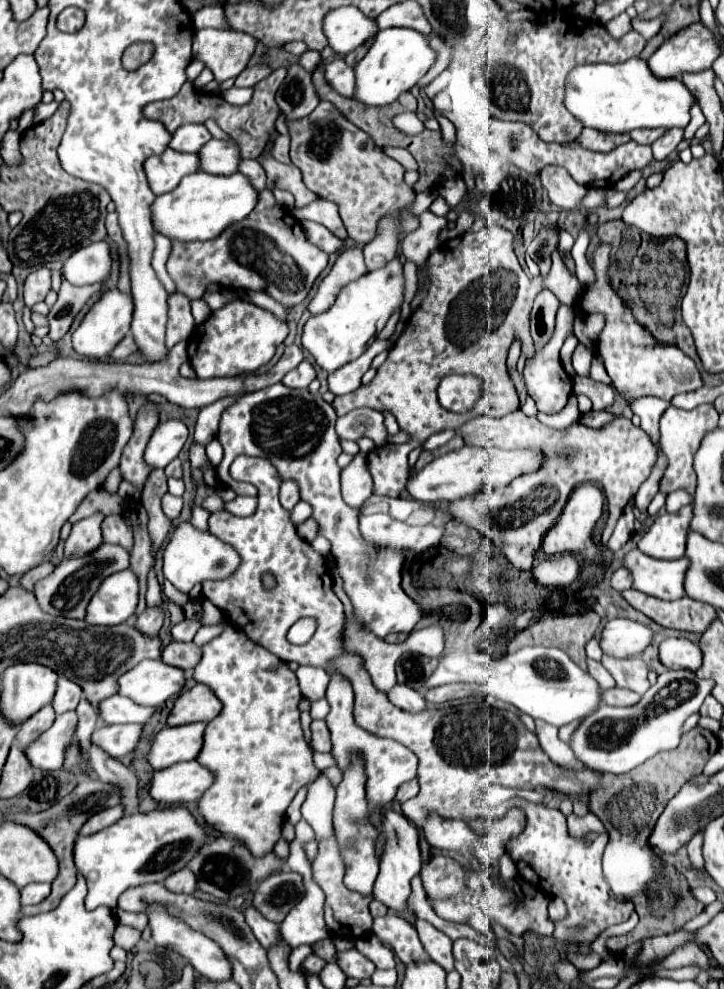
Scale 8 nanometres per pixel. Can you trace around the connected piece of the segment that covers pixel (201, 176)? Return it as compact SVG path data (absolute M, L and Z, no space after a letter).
M194 172L192 176L186 176L180 180L178 188L156 196L156 200L150 206L152 212L152 224L158 234L180 240L180 242L194 242L194 240L212 240L222 230L234 222L244 220L256 206L258 194L252 188L250 180L234 172L230 176L212 176L204 172Z

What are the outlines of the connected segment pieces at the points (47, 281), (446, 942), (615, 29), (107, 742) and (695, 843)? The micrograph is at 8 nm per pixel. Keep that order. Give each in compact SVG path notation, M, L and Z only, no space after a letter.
M40 268L36 272L32 272L26 282L24 282L24 302L26 306L34 306L36 302L42 302L46 298L46 294L52 288L52 278L50 278L50 270L48 268Z
M414 922L414 928L418 932L418 938L424 946L424 950L428 952L428 956L440 964L446 972L454 970L454 954L452 954L452 940L436 930L432 924L428 922Z
M622 12L622 14L614 16L614 18L606 24L606 30L608 30L614 38L624 36L626 32L630 32L630 30L632 30L632 26L630 26L630 16L628 16L626 12Z
M116 724L116 726L102 726L96 728L92 734L92 744L108 752L112 758L126 756L134 752L140 740L142 724Z
M702 832L696 834L696 836L688 842L686 850L688 850L690 866L692 866L696 872L700 872L700 870L704 868L704 860L702 860Z

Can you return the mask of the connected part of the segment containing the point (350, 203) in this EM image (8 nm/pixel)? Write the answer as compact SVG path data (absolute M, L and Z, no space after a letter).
M320 102L316 106L316 110L312 114L308 114L306 118L288 122L288 130L290 130L290 138L292 138L292 144L290 144L292 164L302 170L304 184L314 194L318 194L324 200L336 202L340 206L340 216L344 220L350 240L354 240L356 244L368 244L372 238L376 238L378 224L384 216L396 216L402 222L400 234L414 232L418 228L418 216L410 216L406 210L412 204L412 200L416 198L416 194L404 182L404 168L400 168L400 164L396 160L388 158L382 148L376 148L376 144L372 144L370 136L366 132L362 132L360 128L356 128L352 122L348 122L338 112L336 106L332 106L330 102Z

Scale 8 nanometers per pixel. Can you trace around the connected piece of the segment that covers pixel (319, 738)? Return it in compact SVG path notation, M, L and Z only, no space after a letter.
M312 720L312 748L316 752L330 752L332 744L330 744L330 732L324 720Z

